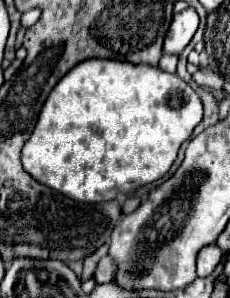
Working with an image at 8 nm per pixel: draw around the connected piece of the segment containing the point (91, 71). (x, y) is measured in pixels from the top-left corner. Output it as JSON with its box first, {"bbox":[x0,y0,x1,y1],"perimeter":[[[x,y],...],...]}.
{"bbox":[21,59,203,203],"perimeter":[[[89,59],[89,61],[81,61],[67,75],[63,75],[61,81],[55,85],[55,89],[49,93],[49,97],[47,97],[47,101],[45,101],[41,113],[39,113],[37,125],[35,125],[29,141],[23,147],[23,153],[21,153],[23,169],[33,179],[37,179],[39,183],[43,183],[43,185],[47,185],[47,187],[63,193],[65,197],[69,197],[73,201],[83,201],[83,203],[111,201],[111,199],[117,199],[119,193],[131,195],[137,187],[161,179],[171,169],[181,143],[191,137],[191,133],[199,125],[201,117],[203,117],[203,105],[199,103],[197,93],[181,77],[177,77],[173,73],[165,73],[159,67],[151,67],[151,65],[147,64],[132,64],[126,61],[111,61],[111,59]]]}

